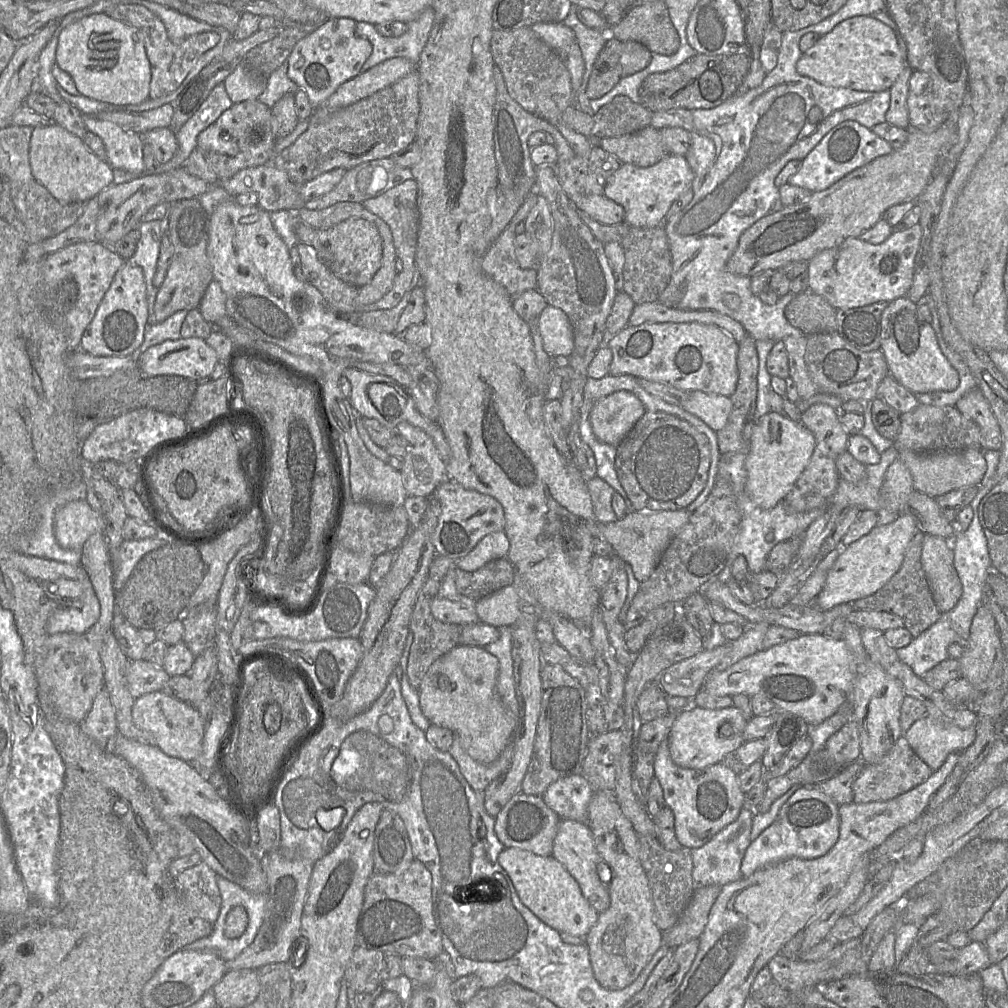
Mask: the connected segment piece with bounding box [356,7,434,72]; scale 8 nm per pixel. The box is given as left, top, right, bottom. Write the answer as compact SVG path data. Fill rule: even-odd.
M433 7L425 8L417 18L407 23L407 30L399 37L385 37L373 24L356 22L356 33L372 44L372 53L361 67L365 72L375 65L395 57L404 57L418 64L434 22Z

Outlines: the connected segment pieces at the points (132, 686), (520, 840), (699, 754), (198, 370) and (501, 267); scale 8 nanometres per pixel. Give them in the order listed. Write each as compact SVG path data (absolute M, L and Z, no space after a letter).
M143 659L129 663L126 677L129 692L134 699L162 690L170 678L163 666Z
M520 792L514 795L495 817L494 831L506 848L515 847L541 856L552 856L560 820L560 817L545 804L542 796Z
M694 704L680 711L669 732L668 744L670 756L673 762L687 769L704 769L716 763L720 763L723 757L735 752L744 742L743 731L748 718L734 705L721 709L704 709Z
M205 339L166 340L139 353L138 367L144 377L177 375L193 380L209 376L218 357Z
M510 223L480 260L481 270L503 286L514 299L526 290L537 288L537 268L523 269L516 255L515 224Z

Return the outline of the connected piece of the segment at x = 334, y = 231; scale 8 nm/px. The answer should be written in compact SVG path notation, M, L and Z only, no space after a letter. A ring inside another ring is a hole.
M296 218L294 230L299 242L310 246L335 276L350 285L358 288L366 285L381 266L382 238L377 227L368 220L350 218L331 228L317 229Z

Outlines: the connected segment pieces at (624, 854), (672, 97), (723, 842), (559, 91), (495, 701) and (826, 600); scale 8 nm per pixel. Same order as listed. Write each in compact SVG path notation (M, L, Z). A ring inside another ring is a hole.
M596 791L588 805L586 824L590 828L599 857L611 870L611 880L607 885L610 905L598 914L596 923L584 938L594 977L608 990L621 990L630 985L651 960L655 952L663 946L662 932L654 922L653 900L646 873L639 857L638 834L630 820L623 814L614 791Z
M746 50L732 55L697 54L667 72L657 72L646 77L639 87L641 105L651 112L670 109L712 109L738 92L750 67Z
M744 805L736 820L725 826L702 847L691 849L694 890L710 885L723 886L742 877L741 863L751 843L752 818L753 809Z
M521 27L515 30L493 30L492 33L492 38L491 38L491 53L494 59L495 64L499 67L499 69L501 70L501 73L504 77L504 81L508 90L509 95L527 112L538 116L539 118L542 118L544 120L546 120L548 123L550 123L551 125L553 125L554 127L556 127L558 129L558 131L560 132L560 134L565 138L565 140L567 141L567 143L570 145L570 147L572 148L572 150L574 151L574 153L578 156L585 156L588 155L592 149L592 147L594 146L590 141L589 138L596 138L596 137L586 137L574 130L572 130L571 128L569 128L568 126L566 126L563 123L562 120L562 114L563 112L570 106L573 105L574 103L574 99L573 99L573 94L572 94L572 89L571 89L571 78L570 78L570 73L568 72L565 63L563 61L563 58L559 55L559 53L557 51L555 51L554 49L552 49L551 47L549 47L542 39L539 38L539 36L531 29L531 27Z
M458 645L433 662L418 688L420 709L430 724L450 729L459 738L464 751L475 761L485 765L500 756L514 731L514 719L496 691L498 669L497 657L484 647Z
M904 513L895 521L875 526L868 534L842 547L813 605L822 611L827 611L836 605L853 603L877 592L901 567L905 552L916 532L914 516Z

